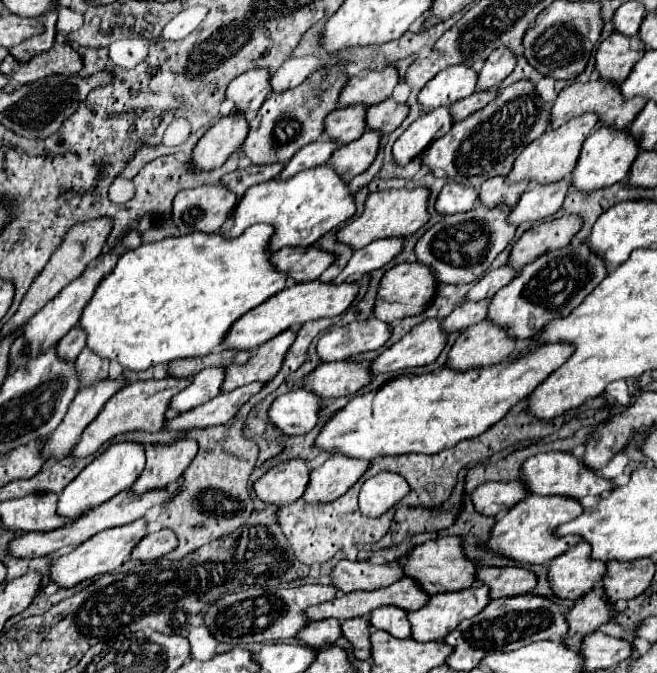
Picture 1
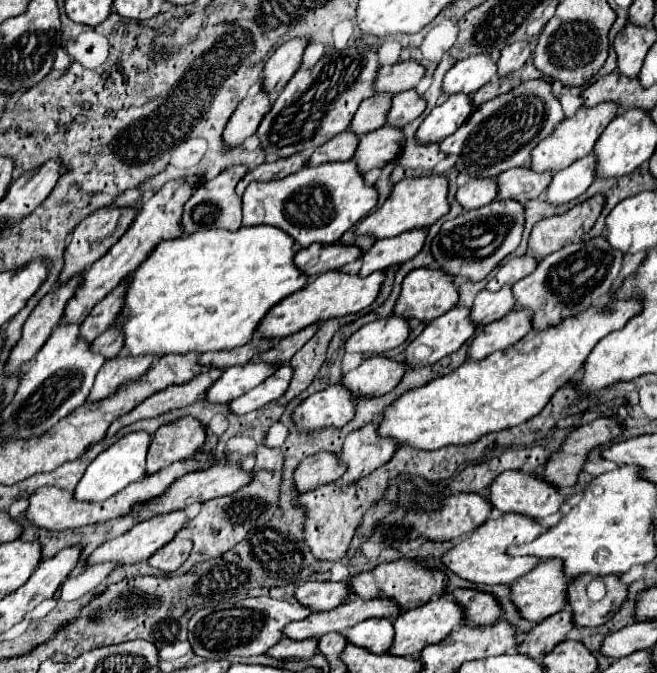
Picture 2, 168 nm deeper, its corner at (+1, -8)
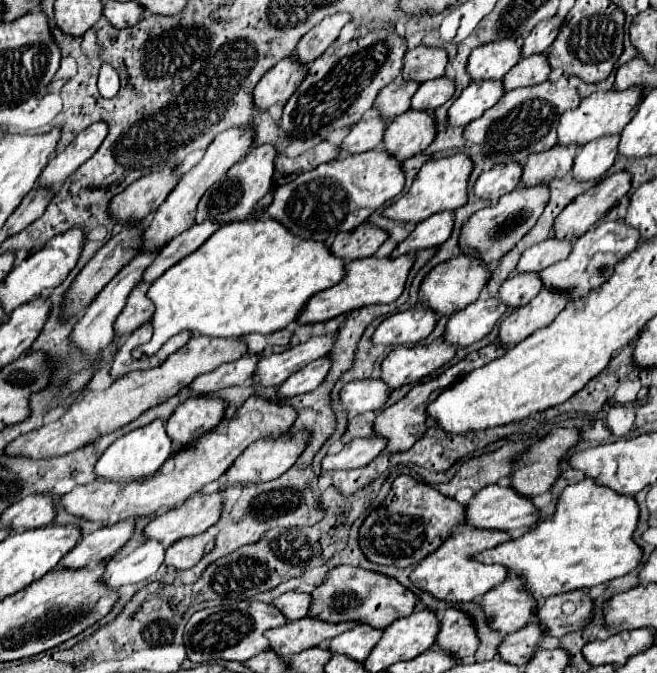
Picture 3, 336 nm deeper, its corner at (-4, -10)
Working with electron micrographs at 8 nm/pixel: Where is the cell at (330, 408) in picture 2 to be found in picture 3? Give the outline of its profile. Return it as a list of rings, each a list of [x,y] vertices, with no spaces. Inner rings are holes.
[[[353,380],[341,388],[339,398],[347,414],[377,412],[389,398],[389,388],[383,384],[383,380]]]

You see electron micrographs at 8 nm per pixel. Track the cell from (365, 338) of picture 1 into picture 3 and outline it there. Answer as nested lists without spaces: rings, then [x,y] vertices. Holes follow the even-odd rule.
[[[415,306],[385,318],[373,332],[371,342],[383,346],[413,346],[431,334],[435,322],[433,310]]]

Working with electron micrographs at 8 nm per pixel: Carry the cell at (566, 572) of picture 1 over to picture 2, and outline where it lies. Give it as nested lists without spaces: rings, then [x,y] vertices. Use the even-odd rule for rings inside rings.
[[[542,560],[526,576],[522,576],[516,582],[510,584],[510,600],[514,602],[514,606],[518,608],[518,614],[524,620],[540,622],[540,620],[544,620],[544,618],[552,616],[554,612],[568,606],[566,588],[568,588],[570,582],[572,580],[566,578],[564,572],[562,572],[562,562],[560,560]]]

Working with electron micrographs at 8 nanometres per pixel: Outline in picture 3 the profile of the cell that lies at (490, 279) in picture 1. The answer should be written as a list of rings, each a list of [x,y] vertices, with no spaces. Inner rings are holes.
[[[543,240],[531,248],[527,248],[515,268],[515,272],[519,274],[527,274],[527,272],[539,272],[547,266],[557,264],[559,260],[567,258],[567,254],[571,252],[571,244],[569,242],[559,242],[559,240]]]

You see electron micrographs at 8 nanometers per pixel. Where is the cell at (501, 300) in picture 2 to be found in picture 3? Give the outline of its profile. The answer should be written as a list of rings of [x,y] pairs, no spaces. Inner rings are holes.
[[[517,274],[507,278],[499,292],[497,298],[511,310],[521,308],[523,304],[531,302],[539,292],[541,292],[543,284],[539,282],[539,274]]]

